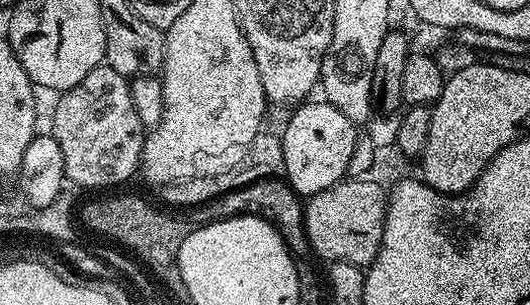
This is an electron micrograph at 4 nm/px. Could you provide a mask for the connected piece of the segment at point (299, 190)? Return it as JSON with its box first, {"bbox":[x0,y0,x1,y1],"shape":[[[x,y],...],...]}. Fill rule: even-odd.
{"bbox":[279,99,359,199],"shape":[[[324,99],[306,100],[292,110],[285,130],[279,136],[283,143],[284,180],[289,182],[298,197],[308,199],[319,191],[327,191],[335,183],[346,180],[348,164],[355,152],[359,138],[358,126],[343,115],[342,111]]]}

